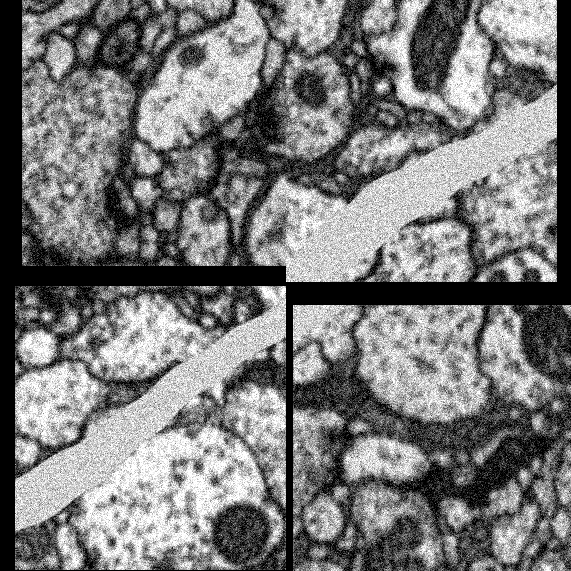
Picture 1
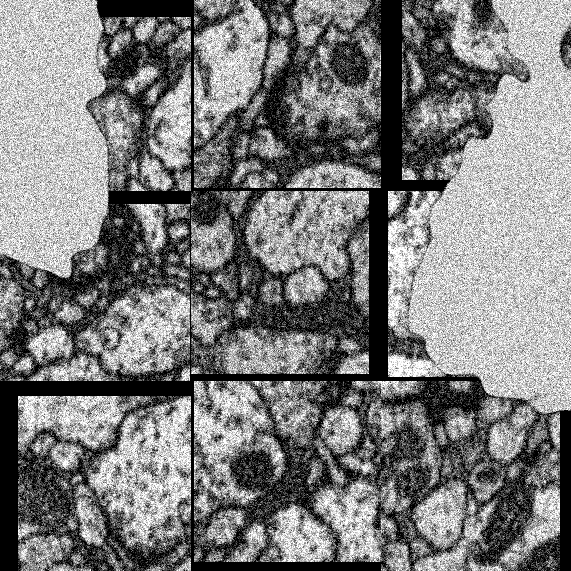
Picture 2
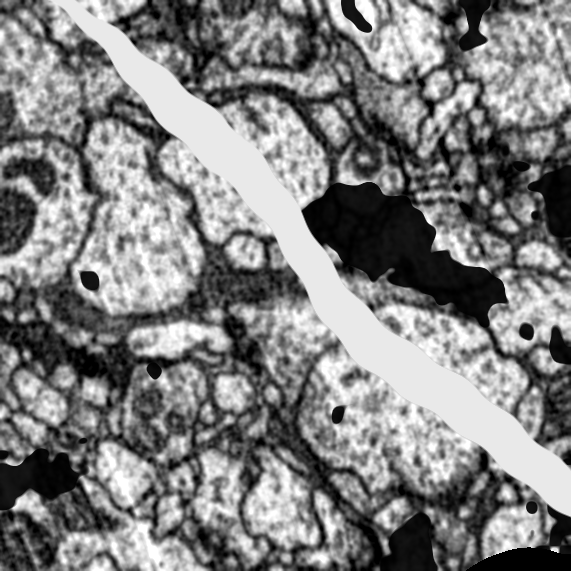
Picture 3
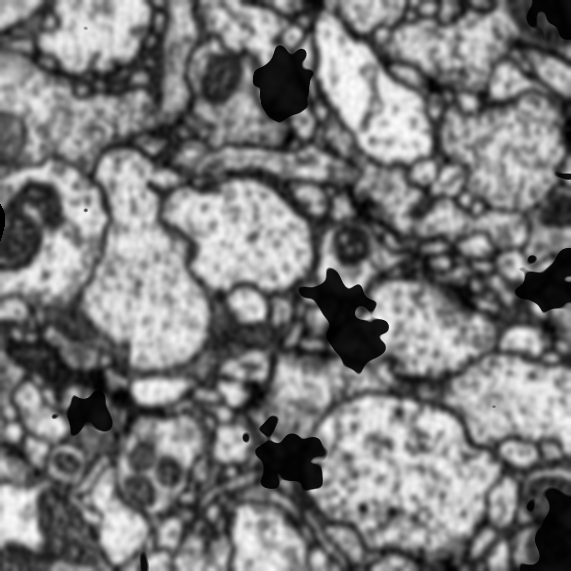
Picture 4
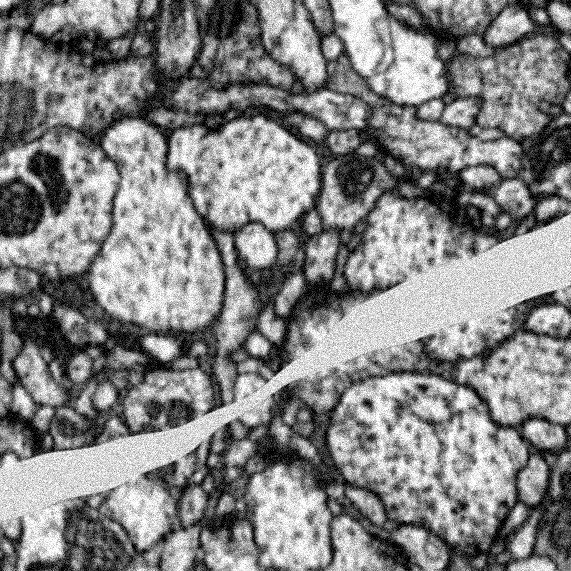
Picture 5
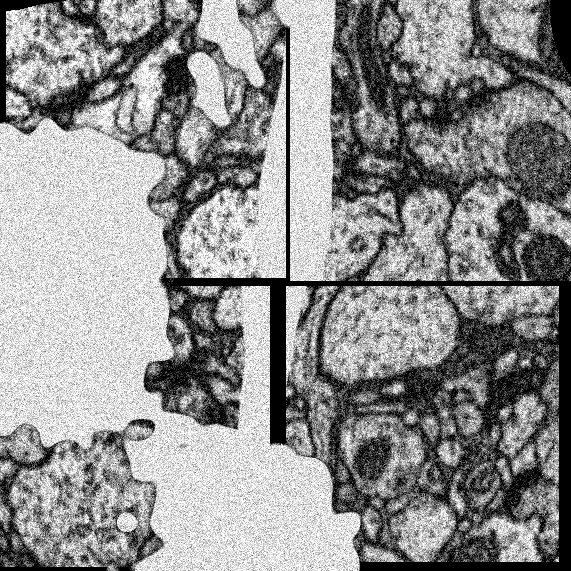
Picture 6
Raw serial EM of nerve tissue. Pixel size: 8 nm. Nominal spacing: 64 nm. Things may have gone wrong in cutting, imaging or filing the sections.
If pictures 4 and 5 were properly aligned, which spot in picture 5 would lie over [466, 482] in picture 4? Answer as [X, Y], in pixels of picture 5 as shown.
[491, 462]

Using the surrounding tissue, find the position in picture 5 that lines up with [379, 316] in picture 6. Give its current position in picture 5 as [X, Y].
[168, 269]

